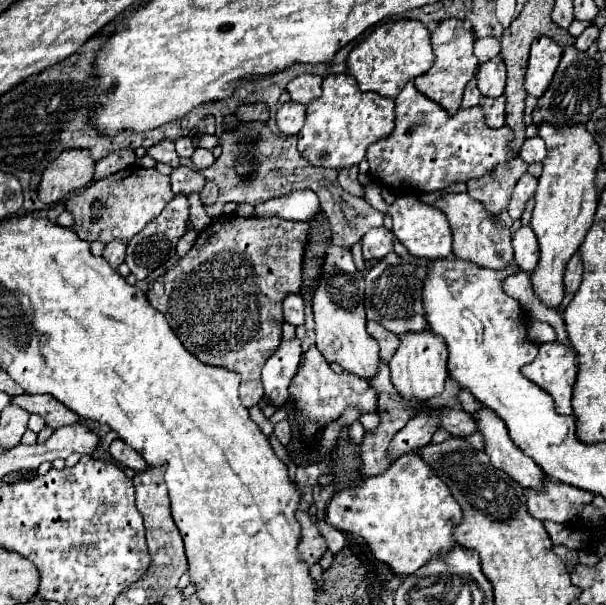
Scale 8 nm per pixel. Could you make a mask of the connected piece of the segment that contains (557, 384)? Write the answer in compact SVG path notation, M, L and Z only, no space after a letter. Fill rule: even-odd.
M560 342L540 344L534 362L522 368L522 374L544 388L556 402L558 414L572 414L572 390L578 374L576 352Z

